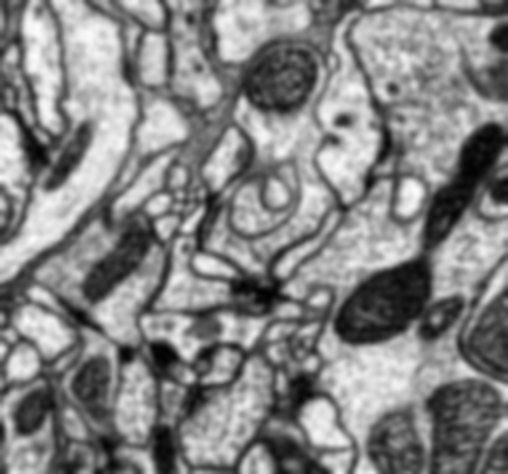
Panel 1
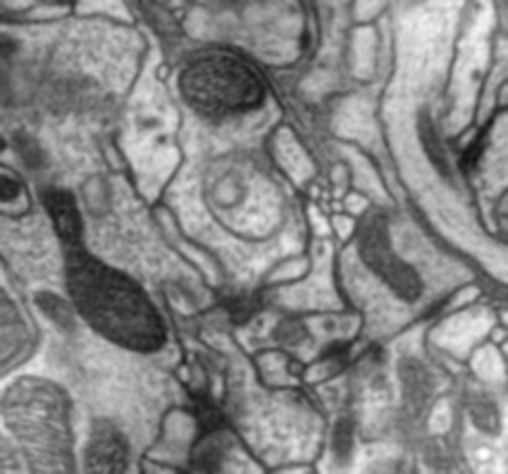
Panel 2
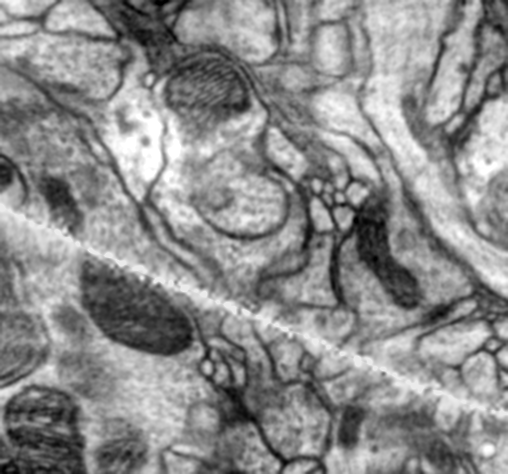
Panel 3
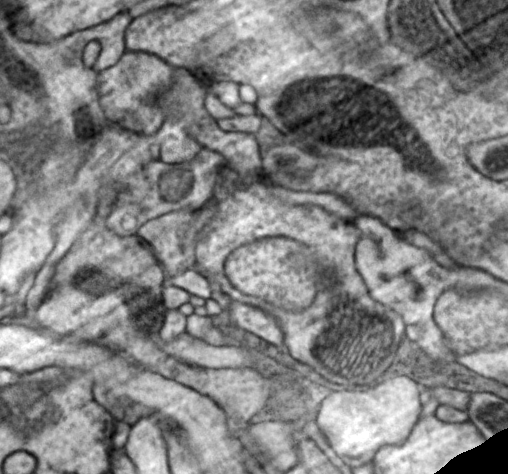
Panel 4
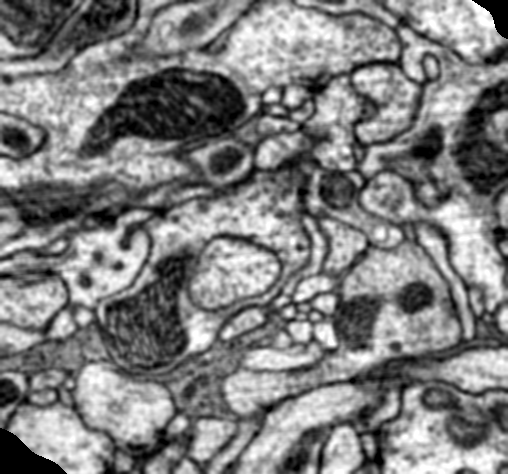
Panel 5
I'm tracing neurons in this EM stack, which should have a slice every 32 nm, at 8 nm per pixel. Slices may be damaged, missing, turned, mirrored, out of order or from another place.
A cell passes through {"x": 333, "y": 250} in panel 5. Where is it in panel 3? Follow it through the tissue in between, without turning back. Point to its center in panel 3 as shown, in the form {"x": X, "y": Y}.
{"x": 314, "y": 285}

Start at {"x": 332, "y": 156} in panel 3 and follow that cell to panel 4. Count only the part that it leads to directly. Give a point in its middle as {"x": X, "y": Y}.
{"x": 214, "y": 336}

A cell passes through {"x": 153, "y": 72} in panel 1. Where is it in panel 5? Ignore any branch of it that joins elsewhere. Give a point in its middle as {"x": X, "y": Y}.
{"x": 212, "y": 435}

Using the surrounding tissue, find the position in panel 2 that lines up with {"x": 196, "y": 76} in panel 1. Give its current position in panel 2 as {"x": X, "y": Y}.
{"x": 325, "y": 72}

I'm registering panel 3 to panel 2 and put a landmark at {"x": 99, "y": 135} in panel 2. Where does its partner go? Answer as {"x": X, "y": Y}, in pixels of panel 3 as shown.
{"x": 84, "y": 131}

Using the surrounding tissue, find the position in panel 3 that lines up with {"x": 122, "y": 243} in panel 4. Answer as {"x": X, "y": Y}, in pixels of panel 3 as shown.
{"x": 357, "y": 301}

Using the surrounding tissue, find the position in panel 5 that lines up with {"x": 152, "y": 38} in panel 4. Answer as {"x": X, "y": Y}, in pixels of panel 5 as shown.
{"x": 372, "y": 48}

